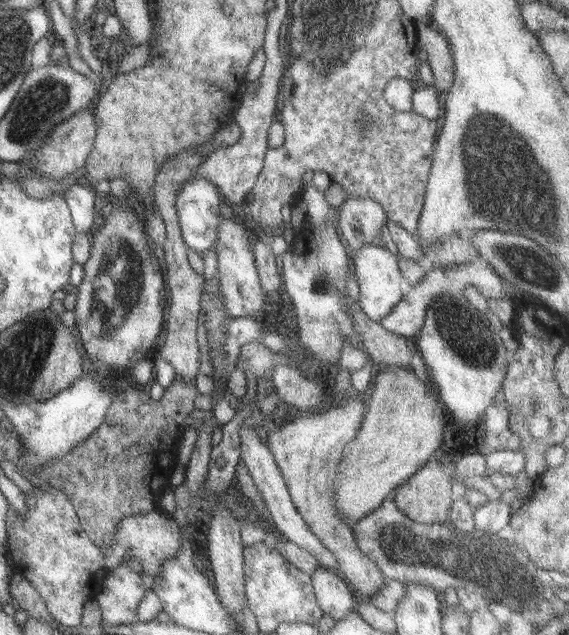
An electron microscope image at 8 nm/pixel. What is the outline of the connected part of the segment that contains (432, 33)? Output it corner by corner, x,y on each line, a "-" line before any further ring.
428,21
417,22
416,34
418,47
427,52
435,82
432,86
441,94
445,93
454,82
454,59
448,39

